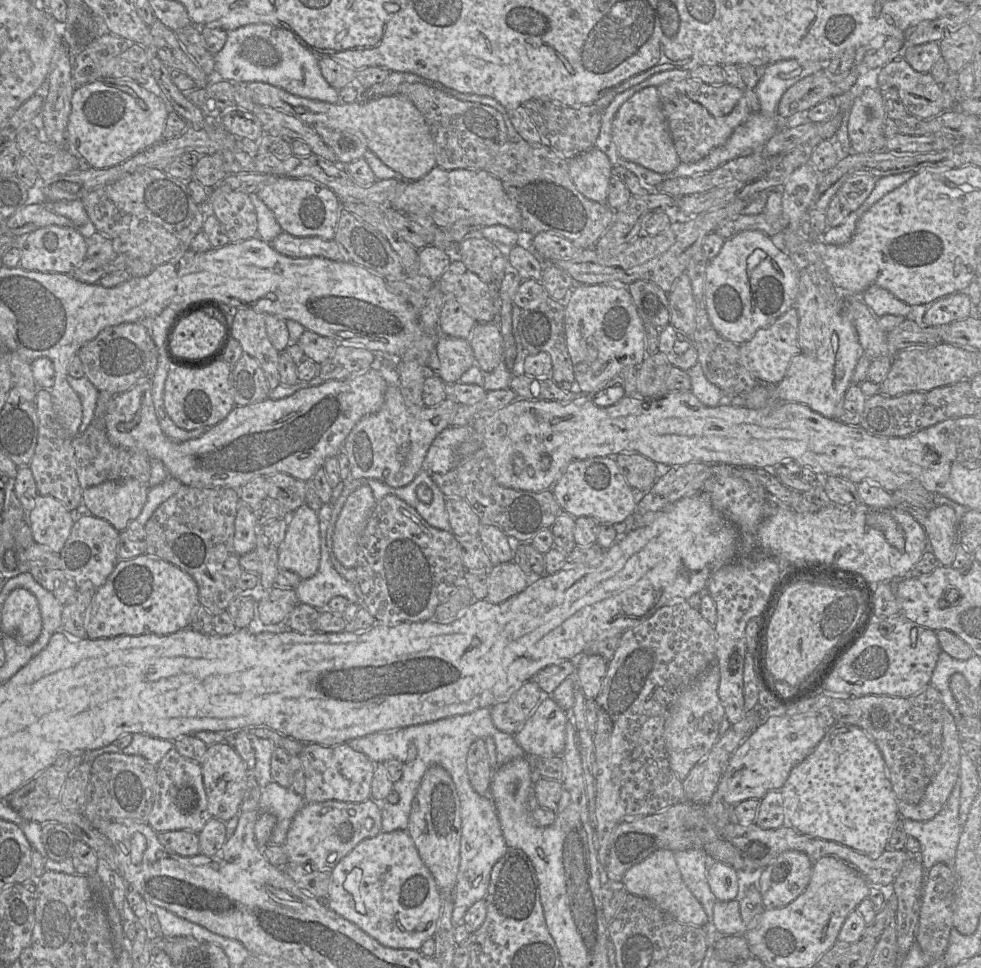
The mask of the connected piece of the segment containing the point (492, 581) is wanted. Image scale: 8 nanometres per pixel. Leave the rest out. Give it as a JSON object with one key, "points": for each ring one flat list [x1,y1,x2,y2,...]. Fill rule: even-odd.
{"points":[[514,561,494,565,487,577,487,597,493,604,500,604,509,598,519,594,528,586,528,577]]}

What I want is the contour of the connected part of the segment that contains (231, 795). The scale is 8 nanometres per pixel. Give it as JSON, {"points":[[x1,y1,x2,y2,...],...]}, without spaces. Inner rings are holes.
{"points":[[227,743,209,745,201,763,208,811,213,818,229,821,240,813,246,790,247,767,240,755]]}

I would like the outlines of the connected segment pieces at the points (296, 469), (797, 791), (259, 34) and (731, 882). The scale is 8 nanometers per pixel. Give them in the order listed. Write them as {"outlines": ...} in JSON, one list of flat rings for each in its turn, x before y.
{"outlines":[[[371,367,366,371,355,374,353,376,348,376,347,378,342,380,329,380,318,386,301,389,295,392,293,395,282,399,266,398,264,400,260,400,245,406,235,405,234,408,223,420,221,420,216,425,210,427,200,437,192,438,186,441,174,441,169,439,162,432,159,426,151,396,151,382,152,379,141,379,130,389,113,396,108,404,108,409,105,414,105,428,107,437,110,442,134,451,143,451,149,458,159,459,168,471,169,476,172,476,179,480,182,485,196,487,229,487,234,489,239,489,255,477,268,476,274,473,285,473,301,481,311,482,316,471,324,465,324,462,327,460,327,458,337,456,337,454,341,450,343,450,343,443,350,431,357,424,357,422,361,420,365,415,375,413,381,408,384,403,385,393,388,387,388,382,384,378,380,369,378,367]],[[836,722,826,730,813,751,790,772,781,789,784,813,794,829,803,835,834,841,873,859,888,850,894,825,900,818,898,799,887,766,874,740,860,727]],[[247,24,227,31,225,45,215,59,215,74,233,83,264,82,299,97,336,104,339,91,323,77,319,59,289,31,271,24]],[[715,861,708,870,708,882,716,900,739,900,739,877,731,866]]]}

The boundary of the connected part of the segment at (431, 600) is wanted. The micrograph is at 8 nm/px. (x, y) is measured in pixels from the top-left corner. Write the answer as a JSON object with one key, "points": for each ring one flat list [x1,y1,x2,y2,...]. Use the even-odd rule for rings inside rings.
{"points":[[387,495,376,503,359,542,356,572,363,594,362,606,377,623,394,626,431,620,436,608,464,583,465,571,461,547,452,532,430,526,413,507,395,495]]}

